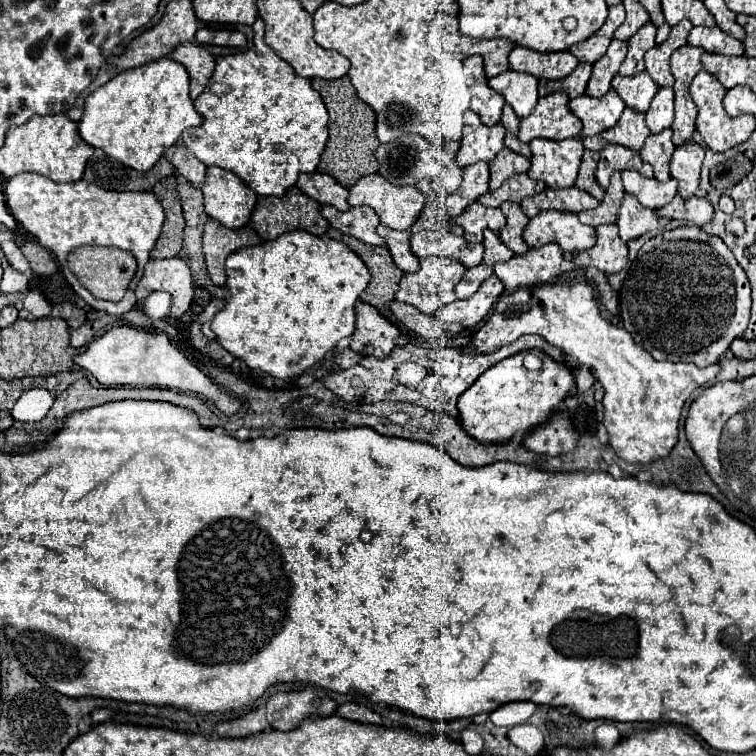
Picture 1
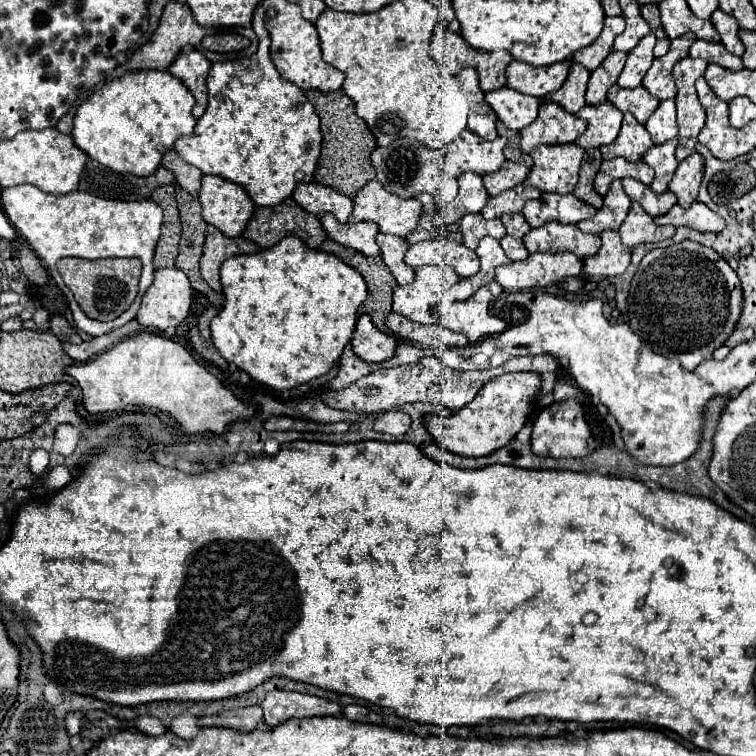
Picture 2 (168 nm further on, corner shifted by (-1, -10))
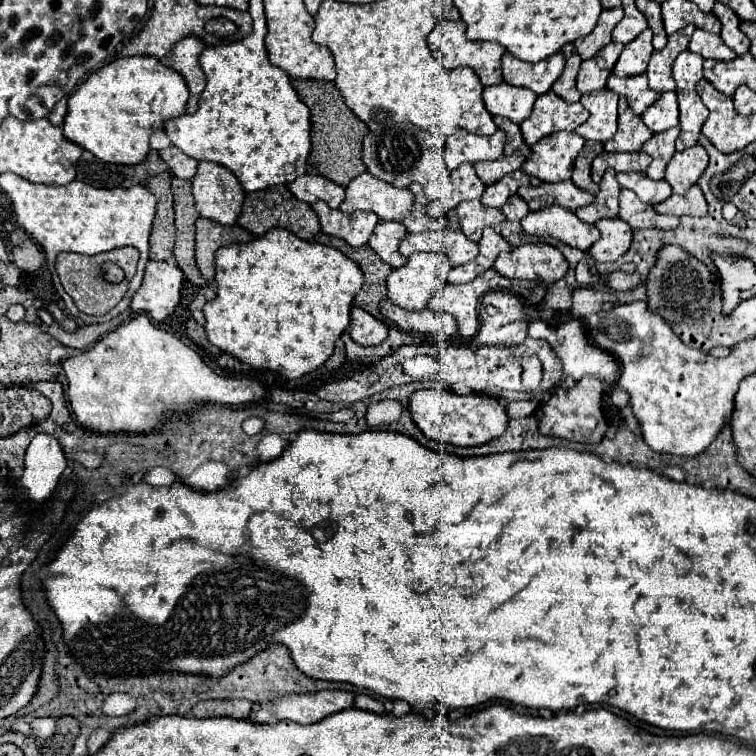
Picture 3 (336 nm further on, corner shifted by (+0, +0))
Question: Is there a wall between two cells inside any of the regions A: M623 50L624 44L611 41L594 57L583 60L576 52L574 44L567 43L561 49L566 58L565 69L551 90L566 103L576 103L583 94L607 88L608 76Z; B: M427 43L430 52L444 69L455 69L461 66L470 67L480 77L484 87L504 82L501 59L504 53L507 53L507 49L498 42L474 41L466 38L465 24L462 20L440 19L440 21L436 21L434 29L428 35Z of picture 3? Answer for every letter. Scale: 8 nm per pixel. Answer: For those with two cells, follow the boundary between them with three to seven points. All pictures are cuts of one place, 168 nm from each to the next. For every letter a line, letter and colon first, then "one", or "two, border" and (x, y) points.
A: two, border (583, 60), (575, 78), (576, 88), (582, 94)
B: one

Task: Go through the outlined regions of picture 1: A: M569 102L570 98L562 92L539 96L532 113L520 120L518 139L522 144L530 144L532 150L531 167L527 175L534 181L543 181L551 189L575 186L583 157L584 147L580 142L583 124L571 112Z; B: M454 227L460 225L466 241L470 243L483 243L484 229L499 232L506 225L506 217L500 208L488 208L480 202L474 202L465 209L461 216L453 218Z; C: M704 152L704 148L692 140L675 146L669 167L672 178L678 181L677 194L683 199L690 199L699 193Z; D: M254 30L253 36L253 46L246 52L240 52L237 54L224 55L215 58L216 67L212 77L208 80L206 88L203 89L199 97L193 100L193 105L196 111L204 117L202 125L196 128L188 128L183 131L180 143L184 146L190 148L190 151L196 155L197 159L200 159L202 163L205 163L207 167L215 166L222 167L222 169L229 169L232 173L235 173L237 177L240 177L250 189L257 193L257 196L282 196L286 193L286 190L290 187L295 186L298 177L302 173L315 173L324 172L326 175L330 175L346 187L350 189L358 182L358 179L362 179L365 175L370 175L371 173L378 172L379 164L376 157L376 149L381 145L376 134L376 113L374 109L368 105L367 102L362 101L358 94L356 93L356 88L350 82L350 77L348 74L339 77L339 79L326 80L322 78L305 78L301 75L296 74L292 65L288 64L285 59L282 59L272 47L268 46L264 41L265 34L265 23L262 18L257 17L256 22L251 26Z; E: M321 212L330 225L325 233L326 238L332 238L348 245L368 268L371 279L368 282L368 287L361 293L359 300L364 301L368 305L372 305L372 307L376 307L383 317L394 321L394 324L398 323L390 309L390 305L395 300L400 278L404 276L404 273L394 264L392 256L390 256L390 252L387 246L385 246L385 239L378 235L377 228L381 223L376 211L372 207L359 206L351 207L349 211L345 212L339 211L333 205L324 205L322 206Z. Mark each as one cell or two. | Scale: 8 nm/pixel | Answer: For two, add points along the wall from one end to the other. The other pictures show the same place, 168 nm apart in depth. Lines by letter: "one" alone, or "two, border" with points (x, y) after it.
A: two, border (579, 138), (574, 136), (555, 140), (536, 137), (528, 143)
B: one
C: one
D: two, border (311, 79), (310, 84), (323, 100), (328, 116), (327, 141), (319, 156), (317, 169)
E: two, border (330, 226), (367, 244), (384, 246)

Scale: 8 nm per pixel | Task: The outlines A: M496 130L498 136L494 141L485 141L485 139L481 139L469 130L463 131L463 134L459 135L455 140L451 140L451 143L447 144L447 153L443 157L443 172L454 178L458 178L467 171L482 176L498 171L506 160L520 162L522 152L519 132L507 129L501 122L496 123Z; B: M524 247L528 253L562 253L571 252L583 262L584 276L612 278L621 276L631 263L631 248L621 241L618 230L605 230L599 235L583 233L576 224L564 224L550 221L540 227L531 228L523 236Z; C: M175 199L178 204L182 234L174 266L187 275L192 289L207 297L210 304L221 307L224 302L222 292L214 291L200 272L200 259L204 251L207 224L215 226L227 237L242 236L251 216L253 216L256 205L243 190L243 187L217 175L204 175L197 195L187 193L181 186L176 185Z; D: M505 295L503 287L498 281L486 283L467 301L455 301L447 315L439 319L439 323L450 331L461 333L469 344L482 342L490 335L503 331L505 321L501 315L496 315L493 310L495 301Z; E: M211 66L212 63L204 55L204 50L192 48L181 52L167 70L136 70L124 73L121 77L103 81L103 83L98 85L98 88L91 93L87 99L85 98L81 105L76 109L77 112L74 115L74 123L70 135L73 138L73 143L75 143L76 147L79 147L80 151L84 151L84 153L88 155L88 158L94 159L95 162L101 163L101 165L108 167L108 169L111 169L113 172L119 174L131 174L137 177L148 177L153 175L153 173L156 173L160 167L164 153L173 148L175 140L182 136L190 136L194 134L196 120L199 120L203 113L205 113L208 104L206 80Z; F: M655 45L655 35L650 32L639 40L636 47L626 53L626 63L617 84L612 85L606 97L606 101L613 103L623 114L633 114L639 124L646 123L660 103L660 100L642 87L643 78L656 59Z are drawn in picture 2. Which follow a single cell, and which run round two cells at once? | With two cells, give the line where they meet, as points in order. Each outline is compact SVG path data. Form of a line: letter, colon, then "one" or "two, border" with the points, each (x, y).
A: two, border (498, 136), (501, 135), (505, 139), (503, 155), (506, 159)
B: two, border (599, 235), (601, 244), (598, 250), (581, 261)
C: two, border (197, 195), (197, 202), (201, 207), (200, 215), (207, 223)
D: one
E: two, border (165, 70), (177, 78), (195, 99), (191, 111), (196, 119)
F: two, border (615, 84), (626, 88), (641, 86)

